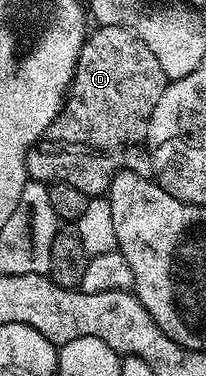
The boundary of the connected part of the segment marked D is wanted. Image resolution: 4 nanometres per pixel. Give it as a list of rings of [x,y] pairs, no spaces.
[[[122,26],[93,27],[78,54],[76,73],[64,107],[54,118],[43,136],[36,141],[28,152],[26,166],[29,177],[42,184],[69,184],[82,190],[89,198],[100,198],[107,193],[112,180],[125,167],[128,155],[135,144],[143,145],[148,134],[148,119],[162,98],[162,90],[169,82],[168,75],[162,70],[158,58],[136,37],[136,33]]]

